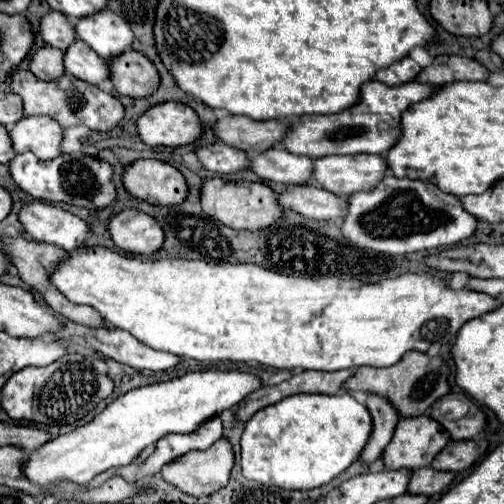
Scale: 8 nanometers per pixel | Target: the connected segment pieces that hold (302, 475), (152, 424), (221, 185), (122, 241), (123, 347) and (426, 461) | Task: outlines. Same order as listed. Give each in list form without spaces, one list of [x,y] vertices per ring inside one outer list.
[[[350,393],[336,395],[290,395],[276,405],[260,409],[244,427],[240,447],[242,447],[242,475],[250,481],[264,485],[276,485],[280,489],[312,489],[346,471],[364,449],[370,437],[370,417],[368,409],[360,405]]]
[[[196,371],[182,377],[132,389],[112,401],[94,421],[78,427],[66,435],[58,435],[34,449],[26,463],[24,475],[30,483],[48,487],[60,481],[72,481],[76,485],[90,483],[96,475],[132,463],[142,449],[156,443],[168,433],[192,433],[210,417],[220,415],[224,409],[236,407],[244,395],[262,387],[260,379],[252,373],[240,371]]]
[[[218,177],[206,179],[202,187],[202,209],[206,215],[218,219],[220,223],[244,231],[262,231],[268,225],[274,225],[282,217],[282,207],[278,203],[278,197],[266,183],[250,183],[250,181],[232,183]]]
[[[124,209],[108,223],[112,241],[132,255],[154,255],[164,245],[164,231],[160,223],[136,209]]]
[[[106,327],[90,329],[86,335],[86,341],[102,355],[140,371],[142,369],[166,371],[176,367],[182,361],[172,353],[148,349],[148,345],[144,345],[142,341],[136,341],[136,337],[132,337],[128,331],[122,331],[122,329],[106,329]]]
[[[428,415],[408,417],[408,421],[398,421],[382,461],[390,471],[428,467],[448,441],[450,437]]]

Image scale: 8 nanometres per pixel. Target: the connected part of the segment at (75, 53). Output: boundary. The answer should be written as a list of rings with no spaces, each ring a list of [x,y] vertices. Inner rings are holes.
[[[76,41],[68,47],[64,53],[64,67],[68,73],[90,85],[100,85],[102,81],[110,79],[108,61],[98,57],[84,41]]]

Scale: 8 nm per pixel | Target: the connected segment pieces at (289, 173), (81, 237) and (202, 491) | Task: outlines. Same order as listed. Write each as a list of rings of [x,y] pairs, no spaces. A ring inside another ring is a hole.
[[[280,147],[280,149],[268,149],[268,153],[254,155],[250,169],[264,181],[286,183],[286,185],[308,185],[312,183],[312,175],[314,175],[314,159],[306,155],[294,155]]]
[[[52,203],[24,205],[20,221],[32,239],[58,245],[66,251],[82,247],[90,233],[90,225],[86,221]]]
[[[226,439],[216,441],[212,447],[208,447],[206,451],[192,451],[186,453],[184,457],[164,465],[160,469],[160,475],[166,483],[170,483],[172,487],[176,487],[178,491],[192,495],[192,497],[206,497],[216,493],[218,489],[222,489],[228,483],[230,471],[234,467],[234,453],[232,453],[232,445]]]

